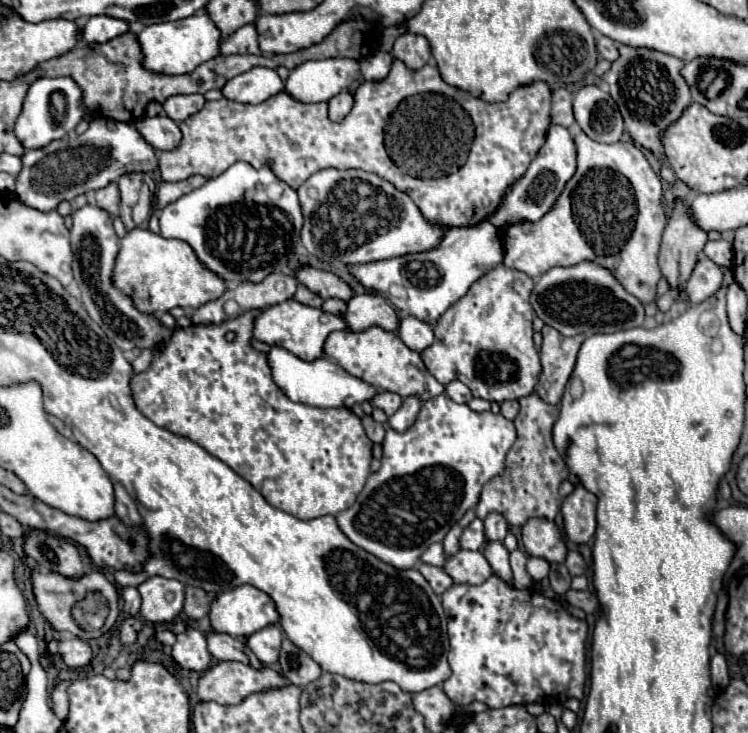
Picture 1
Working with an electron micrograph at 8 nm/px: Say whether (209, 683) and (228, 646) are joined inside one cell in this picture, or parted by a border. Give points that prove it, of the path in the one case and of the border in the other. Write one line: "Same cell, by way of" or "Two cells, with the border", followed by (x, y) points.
Two cells, with the border (215, 661), (240, 661), (241, 663), (244, 663), (249, 667), (253, 667), (253, 669), (256, 670), (263, 670), (264, 666)

